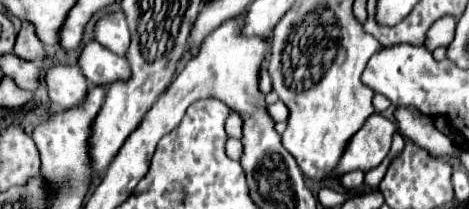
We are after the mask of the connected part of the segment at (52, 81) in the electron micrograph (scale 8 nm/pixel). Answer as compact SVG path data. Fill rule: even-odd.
M54 66L46 72L48 96L64 110L80 106L88 94L88 80L78 66Z

